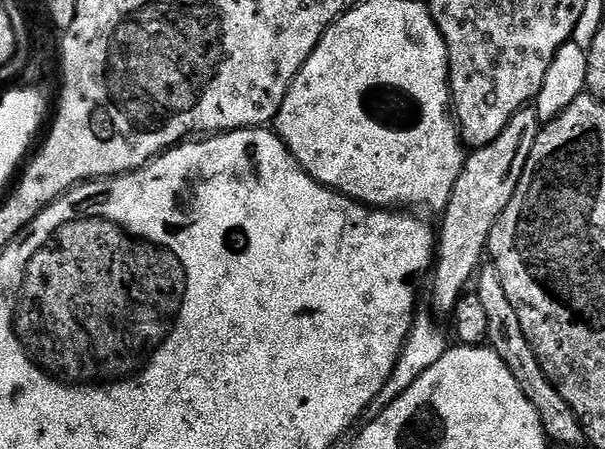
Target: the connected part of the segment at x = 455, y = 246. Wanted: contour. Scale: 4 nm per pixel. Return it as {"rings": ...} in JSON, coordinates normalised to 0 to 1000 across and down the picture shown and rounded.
{"rings":[[[871,241],[853,249],[840,285],[833,285],[813,321],[788,327],[779,341],[783,345],[765,359],[747,437],[729,479],[731,523],[724,539],[721,530],[721,590],[714,601],[717,682],[731,699],[744,699],[757,682],[750,695],[750,735],[757,742],[755,759],[765,771],[793,771],[808,755],[807,695],[800,695],[800,677],[793,677],[788,653],[777,650],[765,664],[764,653],[775,628],[779,635],[785,626],[805,572],[813,508],[820,490],[826,490],[833,463],[840,463],[866,392],[866,374],[873,365],[873,347],[879,347],[891,287],[888,243]]]}

